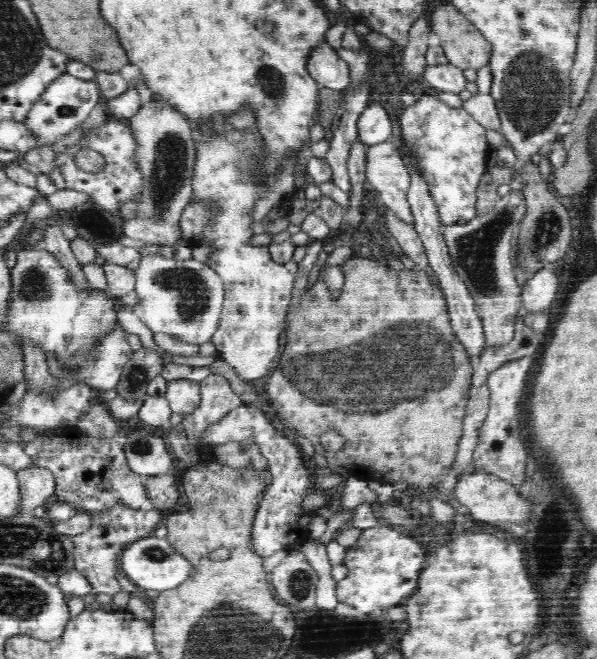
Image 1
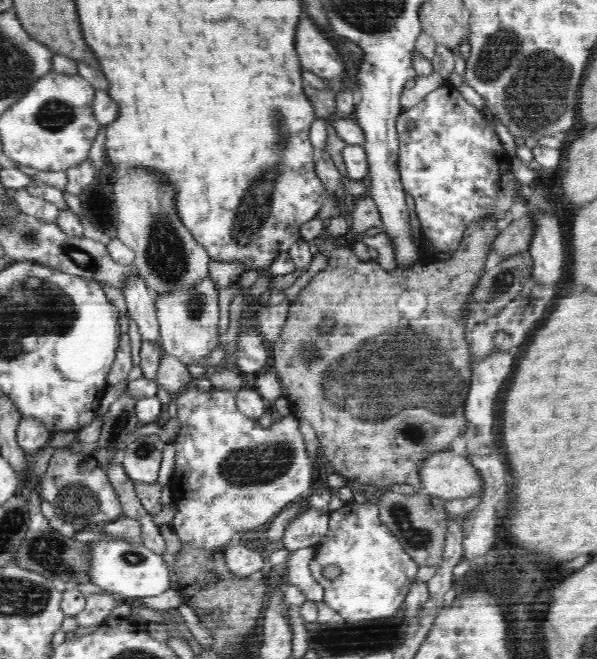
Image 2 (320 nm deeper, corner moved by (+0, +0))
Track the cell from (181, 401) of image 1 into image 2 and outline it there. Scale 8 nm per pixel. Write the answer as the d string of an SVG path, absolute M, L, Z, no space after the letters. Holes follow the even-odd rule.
M166 352L161 356L155 376L159 384L161 384L169 394L172 392L180 392L186 385L191 386L195 382L194 379L190 377L188 366L179 358L173 357Z

